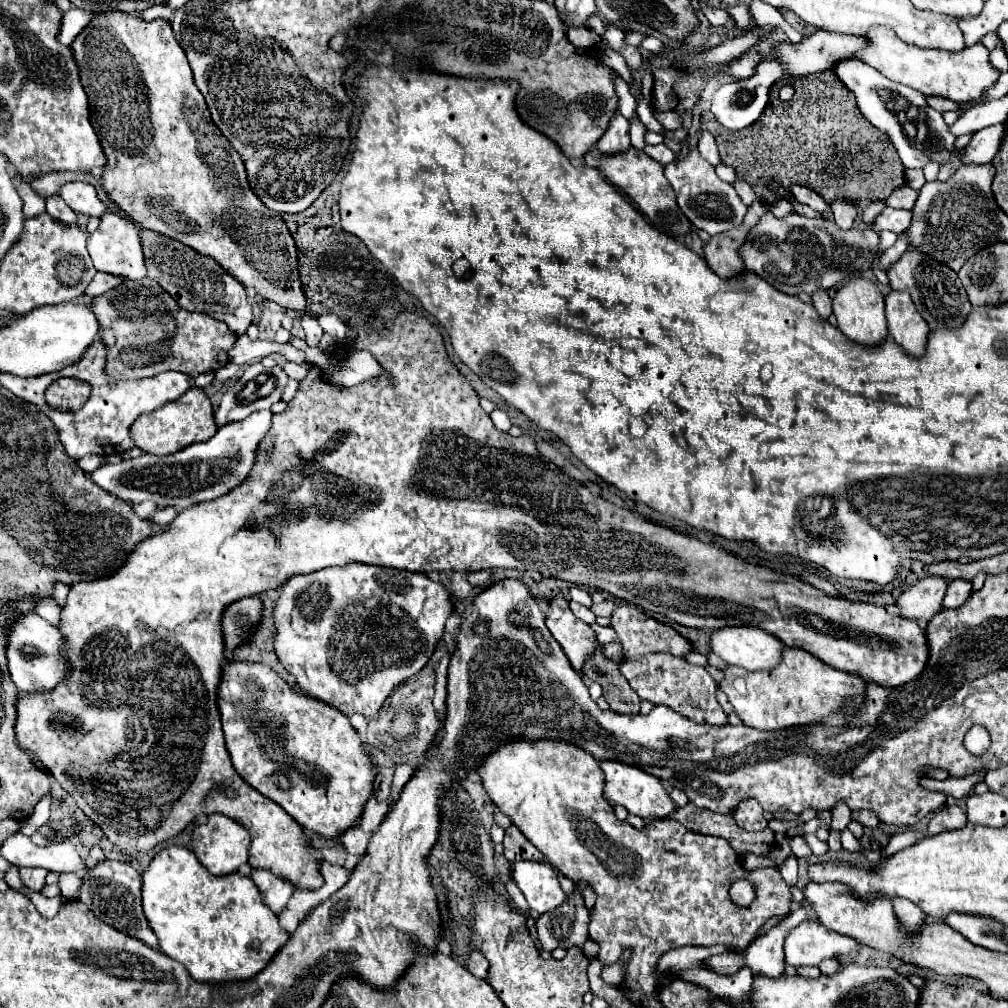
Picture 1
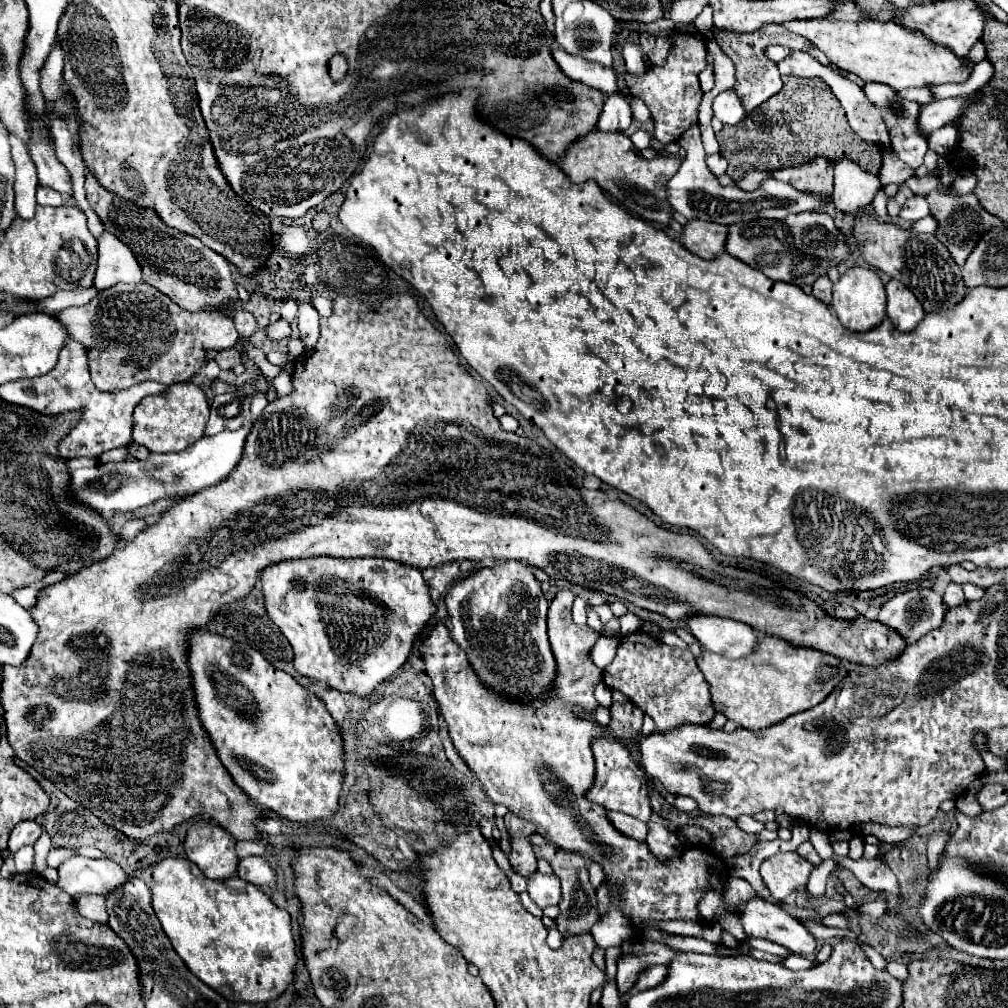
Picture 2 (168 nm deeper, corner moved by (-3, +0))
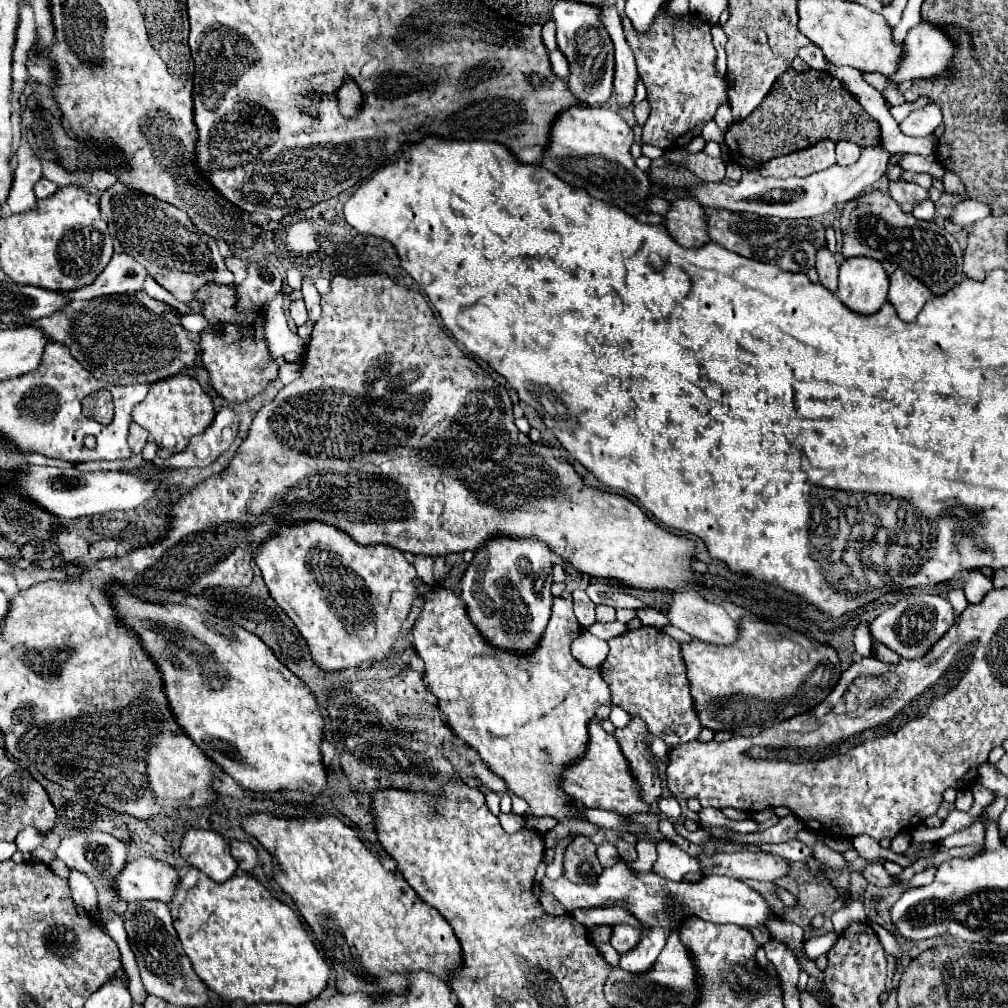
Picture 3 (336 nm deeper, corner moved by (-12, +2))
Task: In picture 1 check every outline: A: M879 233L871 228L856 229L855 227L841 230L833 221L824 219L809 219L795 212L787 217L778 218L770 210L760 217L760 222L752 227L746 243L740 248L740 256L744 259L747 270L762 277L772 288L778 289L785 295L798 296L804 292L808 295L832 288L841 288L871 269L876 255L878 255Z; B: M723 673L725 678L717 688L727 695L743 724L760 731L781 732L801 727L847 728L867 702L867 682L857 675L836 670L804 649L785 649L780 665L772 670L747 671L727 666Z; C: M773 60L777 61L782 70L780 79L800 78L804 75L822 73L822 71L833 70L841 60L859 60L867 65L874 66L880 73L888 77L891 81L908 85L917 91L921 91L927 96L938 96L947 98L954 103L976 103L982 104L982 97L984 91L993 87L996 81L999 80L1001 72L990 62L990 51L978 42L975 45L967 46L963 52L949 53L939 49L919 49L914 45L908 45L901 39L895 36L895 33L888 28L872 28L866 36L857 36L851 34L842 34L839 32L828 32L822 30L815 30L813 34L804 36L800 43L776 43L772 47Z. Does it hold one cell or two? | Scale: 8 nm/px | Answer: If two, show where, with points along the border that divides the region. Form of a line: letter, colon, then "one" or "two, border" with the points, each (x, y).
A: one
B: one
C: two, border (865, 36), (868, 45), (865, 49), (859, 51), (854, 58)

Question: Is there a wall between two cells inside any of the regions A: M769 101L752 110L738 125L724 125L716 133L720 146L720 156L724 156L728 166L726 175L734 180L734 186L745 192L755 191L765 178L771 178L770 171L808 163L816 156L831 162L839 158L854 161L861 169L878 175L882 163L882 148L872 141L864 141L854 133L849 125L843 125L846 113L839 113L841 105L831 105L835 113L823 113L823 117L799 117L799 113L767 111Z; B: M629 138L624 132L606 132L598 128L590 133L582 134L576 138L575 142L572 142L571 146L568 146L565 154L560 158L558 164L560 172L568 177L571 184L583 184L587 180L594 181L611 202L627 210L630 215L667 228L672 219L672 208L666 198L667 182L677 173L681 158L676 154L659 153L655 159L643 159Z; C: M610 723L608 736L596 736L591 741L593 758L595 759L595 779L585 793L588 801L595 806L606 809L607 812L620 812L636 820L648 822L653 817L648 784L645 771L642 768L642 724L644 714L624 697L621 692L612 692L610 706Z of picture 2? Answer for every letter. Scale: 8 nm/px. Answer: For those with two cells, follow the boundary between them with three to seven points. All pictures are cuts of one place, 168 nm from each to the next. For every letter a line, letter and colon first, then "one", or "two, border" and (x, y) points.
A: two, border (768, 173), (758, 169), (749, 169), (743, 176), (734, 180)
B: one
C: two, border (607, 736), (618, 740), (630, 754), (631, 758), (641, 766)

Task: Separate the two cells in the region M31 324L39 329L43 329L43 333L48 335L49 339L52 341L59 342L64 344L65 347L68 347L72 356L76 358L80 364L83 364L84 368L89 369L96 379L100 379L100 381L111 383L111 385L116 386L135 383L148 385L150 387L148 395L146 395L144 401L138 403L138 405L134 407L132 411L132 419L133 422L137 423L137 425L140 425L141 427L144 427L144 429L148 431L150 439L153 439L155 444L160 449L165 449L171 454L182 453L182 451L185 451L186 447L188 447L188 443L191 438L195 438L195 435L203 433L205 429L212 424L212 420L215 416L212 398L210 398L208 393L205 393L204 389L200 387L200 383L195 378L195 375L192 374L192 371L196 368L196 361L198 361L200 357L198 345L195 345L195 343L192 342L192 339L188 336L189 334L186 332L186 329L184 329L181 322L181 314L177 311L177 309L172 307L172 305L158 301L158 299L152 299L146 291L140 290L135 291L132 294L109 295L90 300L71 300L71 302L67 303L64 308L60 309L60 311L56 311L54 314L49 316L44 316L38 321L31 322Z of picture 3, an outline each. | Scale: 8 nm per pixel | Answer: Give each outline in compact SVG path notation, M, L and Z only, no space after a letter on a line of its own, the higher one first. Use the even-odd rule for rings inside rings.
M143 290L135 291L132 294L109 295L90 300L71 300L71 302L67 303L64 308L60 309L60 311L56 311L54 314L49 316L44 316L38 321L31 322L31 324L39 329L43 329L43 333L48 335L49 339L52 341L59 342L64 344L65 347L68 347L72 356L76 358L80 364L83 364L84 368L89 369L96 379L100 379L100 381L111 383L111 385L116 386L135 383L150 386L152 383L157 383L163 379L169 379L169 377L175 377L175 375L178 374L192 373L194 368L196 368L196 361L198 361L200 357L198 345L195 345L195 343L192 342L192 339L188 336L189 334L186 332L186 329L184 329L179 311L172 307L172 305L168 305L168 303L163 303L162 301L158 301L158 299L154 298L152 299L152 297Z
M192 373L178 374L169 379L163 379L149 386L146 398L138 403L132 411L133 422L144 427L160 449L171 454L182 453L188 447L191 438L205 431L215 416L212 398Z

